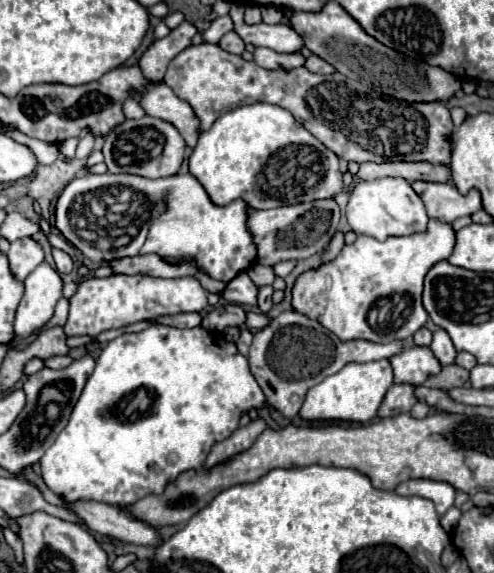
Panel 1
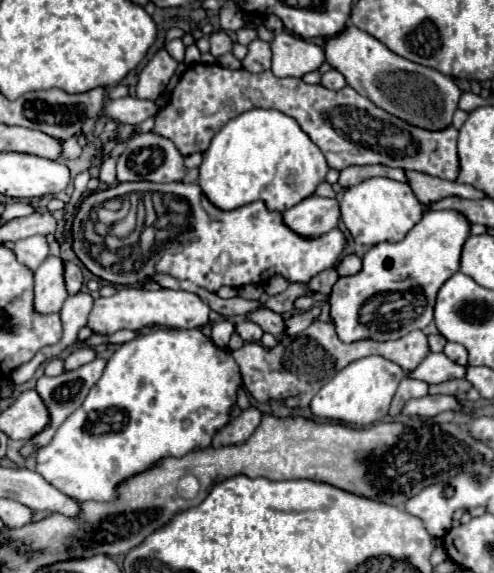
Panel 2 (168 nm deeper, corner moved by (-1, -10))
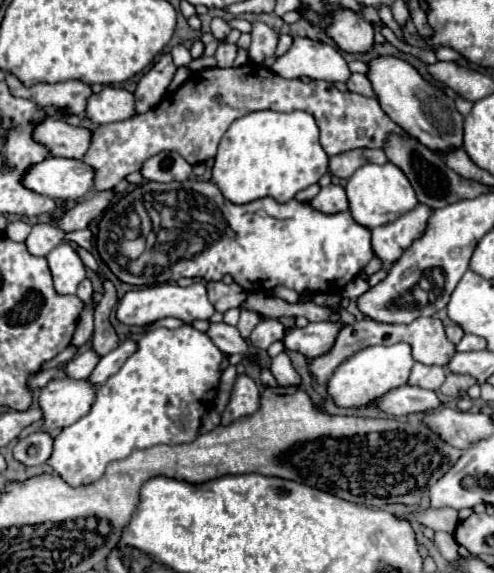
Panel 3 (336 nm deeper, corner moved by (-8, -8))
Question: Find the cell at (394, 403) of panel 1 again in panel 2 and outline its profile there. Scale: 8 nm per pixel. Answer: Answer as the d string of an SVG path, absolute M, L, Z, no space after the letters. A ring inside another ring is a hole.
M406 374L406 376L402 378L398 390L396 390L394 400L392 400L390 416L398 416L406 400L410 400L410 398L422 398L422 396L426 396L426 394L428 394L428 384L426 384L426 382L420 382L420 380L416 380L416 378L412 378L412 376Z

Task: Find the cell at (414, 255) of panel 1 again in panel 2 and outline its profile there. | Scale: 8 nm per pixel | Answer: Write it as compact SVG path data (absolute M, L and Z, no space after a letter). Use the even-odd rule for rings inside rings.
M424 210L420 222L400 240L400 242L380 242L376 246L372 246L366 256L362 258L362 272L358 272L356 276L346 276L346 278L338 278L338 282L334 284L332 288L332 294L330 294L330 316L334 320L334 326L336 326L336 332L338 332L338 338L342 342L356 342L356 340L364 340L364 338L372 338L372 340L396 340L412 330L422 330L426 328L430 322L432 322L432 312L434 312L434 302L436 302L436 294L440 290L440 286L460 270L460 252L462 252L462 246L466 242L466 238L470 236L470 222L464 214L460 214L458 210Z

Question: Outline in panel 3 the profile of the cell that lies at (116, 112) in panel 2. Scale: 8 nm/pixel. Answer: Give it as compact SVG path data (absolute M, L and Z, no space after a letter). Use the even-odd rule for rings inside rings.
M105 86L99 94L93 94L87 104L87 116L95 124L111 124L137 116L135 96L123 88Z

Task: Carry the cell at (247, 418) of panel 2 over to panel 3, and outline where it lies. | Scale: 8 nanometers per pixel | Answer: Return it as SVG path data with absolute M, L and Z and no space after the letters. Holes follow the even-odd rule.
M241 374L235 380L231 402L227 404L227 408L225 408L223 416L221 416L221 424L229 426L241 416L251 416L251 414L255 414L259 410L259 406L261 406L259 388L255 386L255 382L247 374Z

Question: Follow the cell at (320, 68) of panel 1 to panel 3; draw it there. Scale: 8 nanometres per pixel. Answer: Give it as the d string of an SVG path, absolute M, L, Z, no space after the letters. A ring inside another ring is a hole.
M351 74L345 84L347 84L347 88L349 88L351 92L359 92L359 94L363 94L363 96L375 96L375 94L371 92L371 84L369 84L369 80L367 80L365 74Z

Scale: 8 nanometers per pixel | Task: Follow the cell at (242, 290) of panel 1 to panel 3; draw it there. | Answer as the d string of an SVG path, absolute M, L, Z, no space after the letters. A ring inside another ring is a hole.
M311 322L305 328L287 328L283 336L285 350L301 352L307 358L319 356L331 348L339 328L333 322Z

